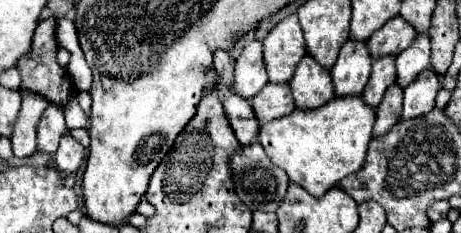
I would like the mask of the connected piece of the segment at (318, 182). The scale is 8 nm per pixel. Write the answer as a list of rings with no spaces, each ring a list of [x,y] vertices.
[[[360,96],[350,100],[332,98],[316,110],[294,110],[292,114],[260,126],[260,144],[270,156],[270,162],[282,168],[290,182],[302,186],[312,196],[322,196],[342,178],[358,172],[366,160],[366,150],[372,140],[376,112],[362,104]]]

